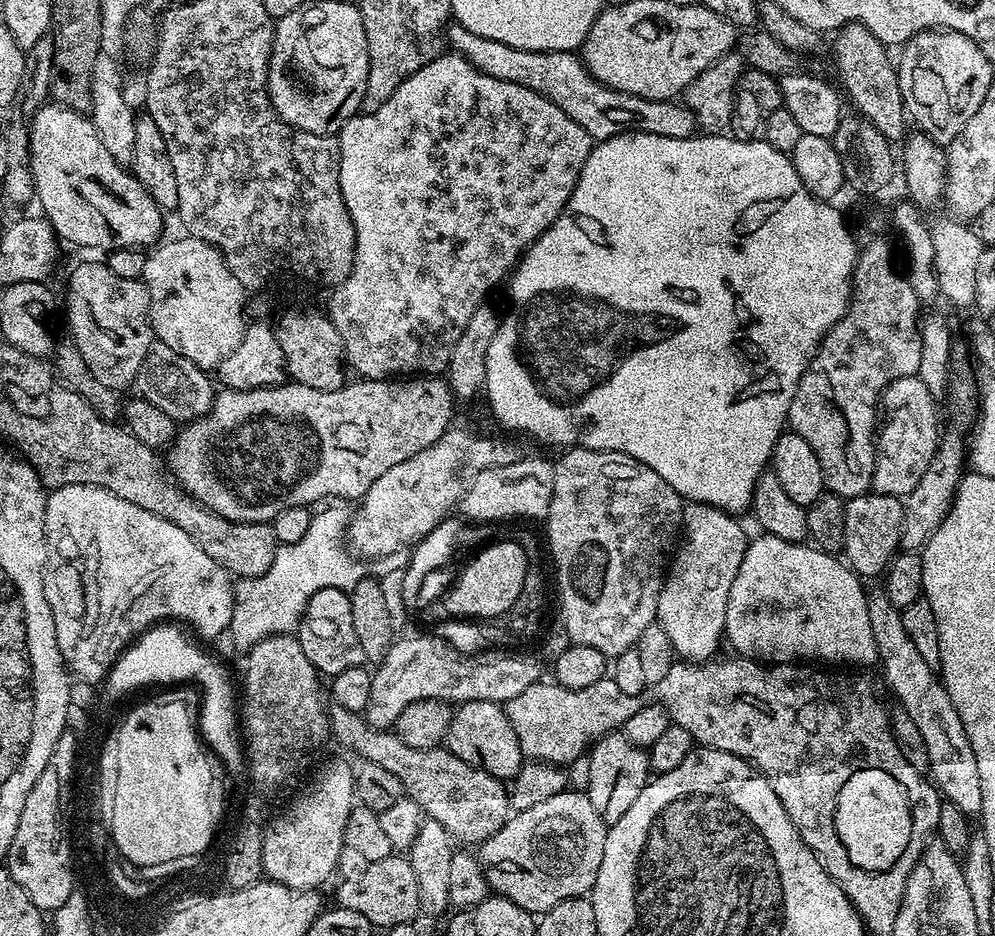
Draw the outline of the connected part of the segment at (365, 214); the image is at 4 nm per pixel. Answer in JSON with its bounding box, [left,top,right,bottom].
[326,50,594,380]

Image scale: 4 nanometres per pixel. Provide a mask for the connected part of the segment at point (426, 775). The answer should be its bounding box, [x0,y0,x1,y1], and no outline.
[328,703,510,846]

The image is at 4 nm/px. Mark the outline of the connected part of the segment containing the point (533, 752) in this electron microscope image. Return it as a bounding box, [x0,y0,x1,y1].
[506,678,642,766]

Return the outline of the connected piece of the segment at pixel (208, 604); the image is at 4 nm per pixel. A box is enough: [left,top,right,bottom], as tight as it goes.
[44,484,234,681]

